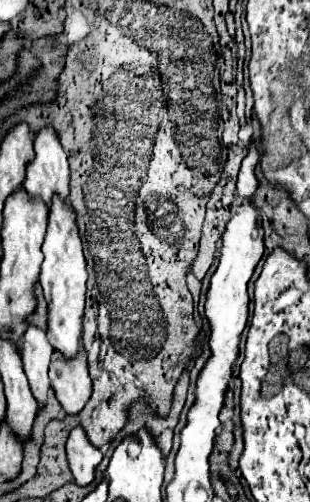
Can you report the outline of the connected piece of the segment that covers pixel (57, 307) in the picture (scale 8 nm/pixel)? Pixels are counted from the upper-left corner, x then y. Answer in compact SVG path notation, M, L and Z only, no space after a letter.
M53 198L53 206L49 212L49 226L43 242L45 260L41 264L41 288L47 300L47 338L55 352L65 358L73 358L81 348L81 330L83 330L83 310L85 310L85 282L87 268L85 256L81 250L81 240L77 234L75 212L67 202Z

